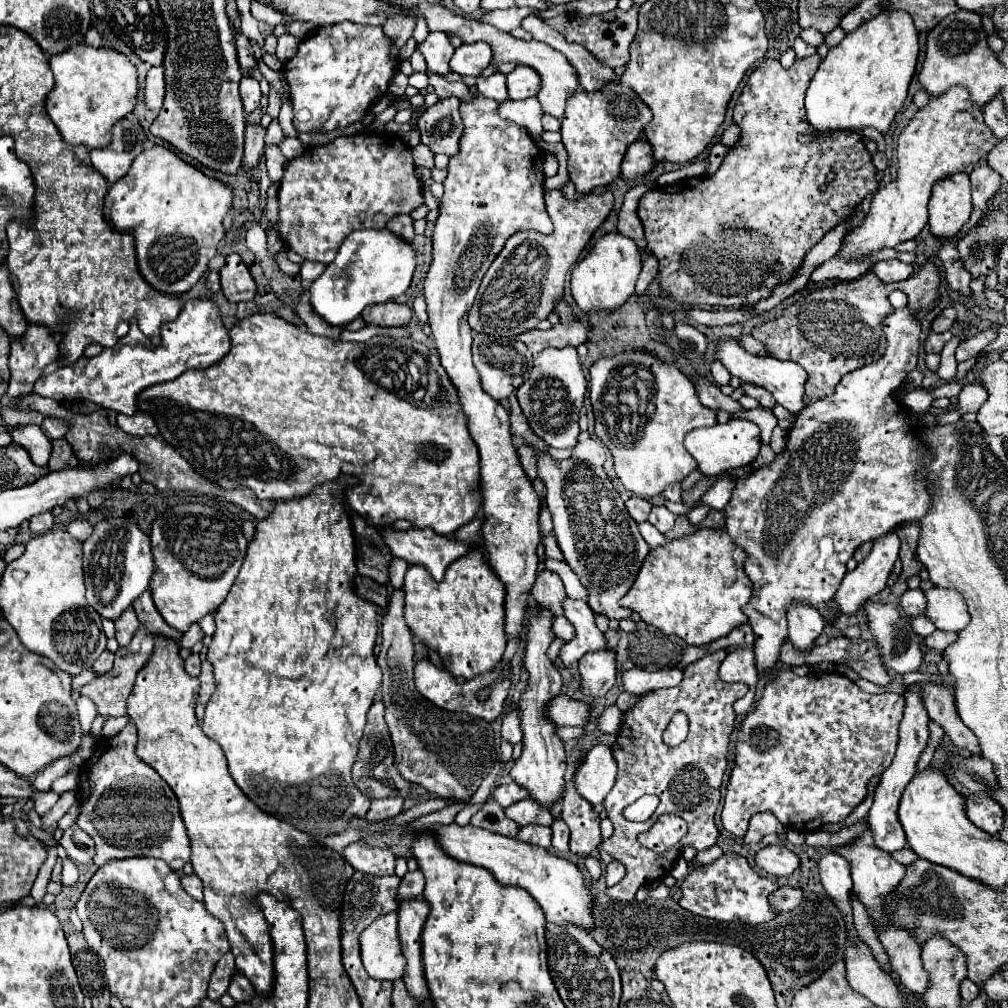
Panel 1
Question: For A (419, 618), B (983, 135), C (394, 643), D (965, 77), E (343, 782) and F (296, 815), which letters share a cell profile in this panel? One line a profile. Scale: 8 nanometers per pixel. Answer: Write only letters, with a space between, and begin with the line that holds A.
A
B
C
D
E F

